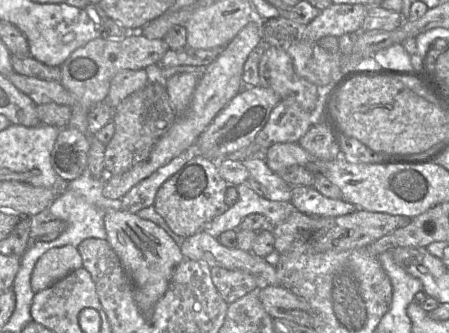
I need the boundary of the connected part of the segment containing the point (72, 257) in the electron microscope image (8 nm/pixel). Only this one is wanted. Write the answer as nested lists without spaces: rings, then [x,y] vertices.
[[[66,245],[46,251],[36,262],[31,274],[31,288],[40,292],[82,267],[75,246]]]

